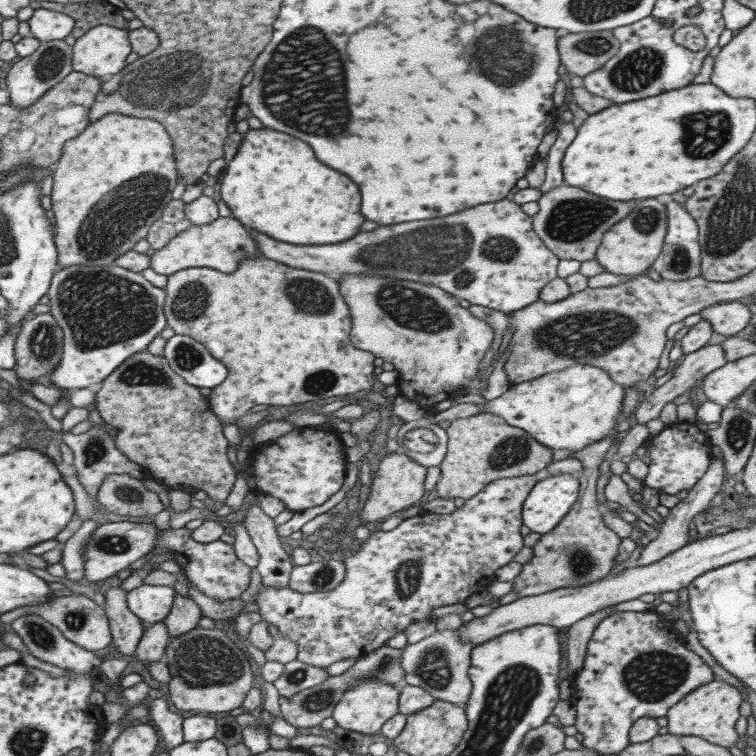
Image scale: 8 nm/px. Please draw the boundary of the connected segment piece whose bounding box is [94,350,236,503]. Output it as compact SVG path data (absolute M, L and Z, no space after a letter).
M146 350L136 352L117 366L97 387L96 409L102 420L118 428L113 448L123 453L131 462L143 468L152 480L169 489L180 488L188 491L203 491L211 500L224 503L236 472L227 459L227 440L222 434L220 421L212 413L198 388L187 384L177 376L161 355L151 355Z

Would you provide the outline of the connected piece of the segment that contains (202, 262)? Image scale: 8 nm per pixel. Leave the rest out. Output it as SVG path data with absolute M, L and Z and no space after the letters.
M217 217L209 224L203 226L190 225L187 230L180 232L177 236L171 238L163 248L155 250L153 255L149 256L149 268L169 277L178 270L187 268L211 268L223 274L231 274L237 269L237 264L244 258L257 258L261 256L253 236L245 230L245 227L233 217Z

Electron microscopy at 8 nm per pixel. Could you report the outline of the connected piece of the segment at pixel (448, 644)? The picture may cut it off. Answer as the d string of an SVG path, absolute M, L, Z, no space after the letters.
M458 629L434 631L431 635L402 648L402 684L423 688L436 700L464 706L468 701L472 684L466 670L470 667L470 650L473 644L458 641Z

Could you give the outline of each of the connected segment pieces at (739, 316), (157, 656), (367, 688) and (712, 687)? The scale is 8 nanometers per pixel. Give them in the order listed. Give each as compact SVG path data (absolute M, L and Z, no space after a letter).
M725 301L707 306L699 312L701 319L709 321L713 331L731 337L743 330L751 314L745 301Z
M163 621L155 622L143 631L133 656L145 667L148 662L157 662L163 659L168 643L169 638Z
M366 678L352 684L345 692L342 692L342 697L335 703L330 717L333 723L343 730L375 734L384 722L397 714L398 696L397 686Z
M714 678L694 688L671 706L666 714L667 732L673 736L697 736L711 744L729 748L737 742L737 732L733 725L739 718L738 706L742 701L743 697L735 687L720 678Z

